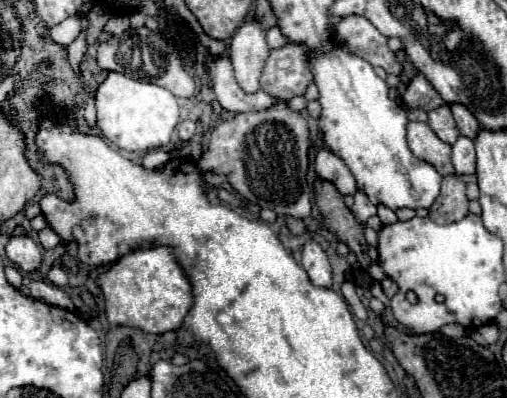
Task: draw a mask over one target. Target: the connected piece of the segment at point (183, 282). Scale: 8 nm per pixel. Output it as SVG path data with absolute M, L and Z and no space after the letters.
M171 247L139 249L129 255L123 255L107 271L99 273L95 283L103 291L109 323L135 327L153 335L177 331L189 307L193 305L191 283L181 271Z

